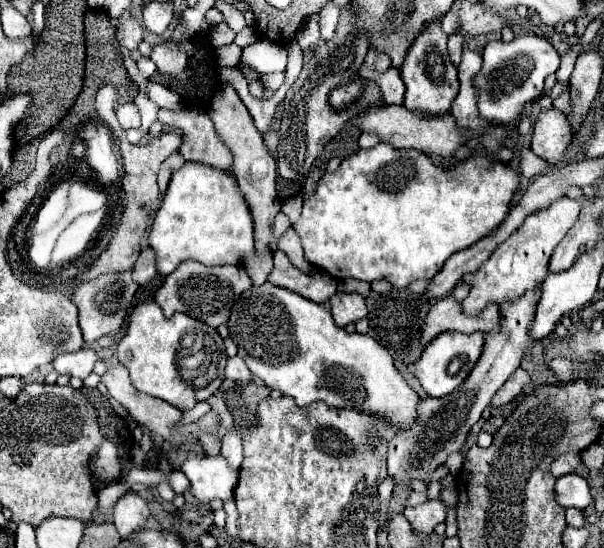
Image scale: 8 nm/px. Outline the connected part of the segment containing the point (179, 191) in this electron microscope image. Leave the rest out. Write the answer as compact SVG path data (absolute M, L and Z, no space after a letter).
M186 162L172 174L148 240L156 252L156 268L162 276L174 272L184 260L196 260L204 266L236 266L254 252L254 220L250 216L250 206L230 172Z

